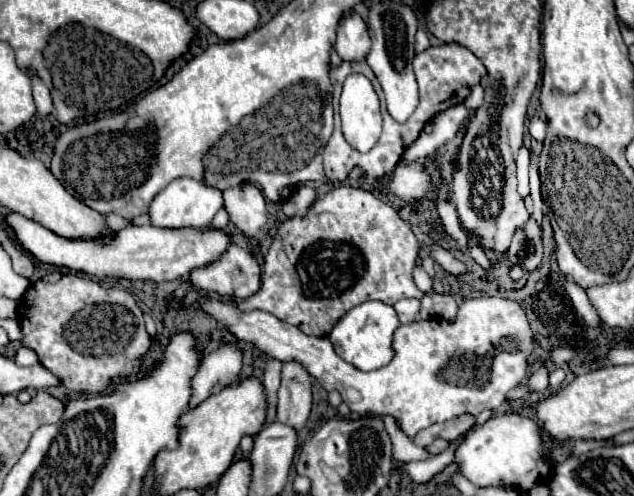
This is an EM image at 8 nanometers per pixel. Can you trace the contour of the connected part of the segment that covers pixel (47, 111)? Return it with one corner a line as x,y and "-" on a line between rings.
28,68
28,76
32,78
32,94
34,94
38,114
40,116
50,116
52,114
52,98
50,98
48,88
44,86
40,76
36,76
36,72
32,68

